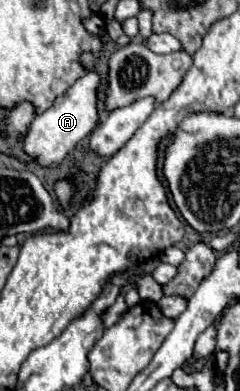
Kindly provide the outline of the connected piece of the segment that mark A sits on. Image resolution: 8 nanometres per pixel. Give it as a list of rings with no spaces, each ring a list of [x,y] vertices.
[[[88,70],[62,96],[58,96],[46,112],[36,116],[36,120],[30,126],[30,132],[24,138],[26,154],[30,154],[40,166],[56,166],[82,138],[88,138],[92,130],[98,126],[98,108],[96,108],[98,86],[100,86],[98,72]]]

